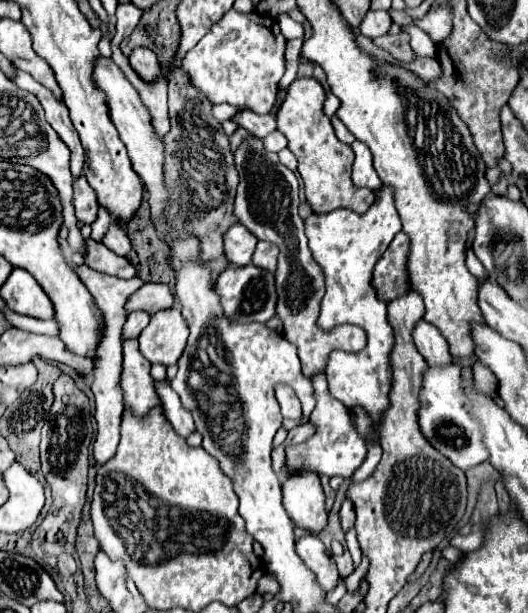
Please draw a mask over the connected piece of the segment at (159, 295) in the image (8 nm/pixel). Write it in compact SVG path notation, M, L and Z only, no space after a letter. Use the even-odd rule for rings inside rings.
M146 283L144 289L138 289L132 295L132 301L128 301L128 313L132 309L144 309L150 315L160 311L160 309L168 309L174 305L174 293L168 285L164 283Z

